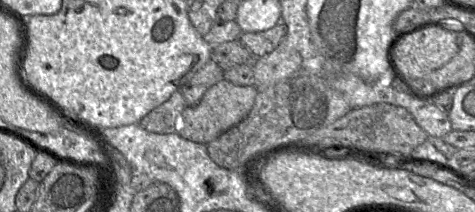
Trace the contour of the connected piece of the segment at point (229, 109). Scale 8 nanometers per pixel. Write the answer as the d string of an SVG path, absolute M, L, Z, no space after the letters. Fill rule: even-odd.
M223 78L205 92L198 104L184 109L180 119L179 135L194 143L209 144L247 117L257 94L258 89L254 85L240 86Z

